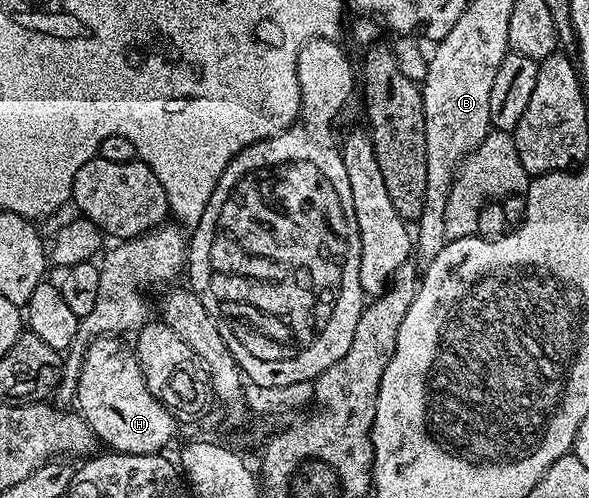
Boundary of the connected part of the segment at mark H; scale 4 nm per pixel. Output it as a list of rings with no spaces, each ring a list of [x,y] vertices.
[[[120,338],[95,339],[87,349],[77,382],[76,410],[96,433],[98,440],[114,452],[123,455],[164,452],[177,431],[178,420],[147,389],[134,348],[117,339]]]

